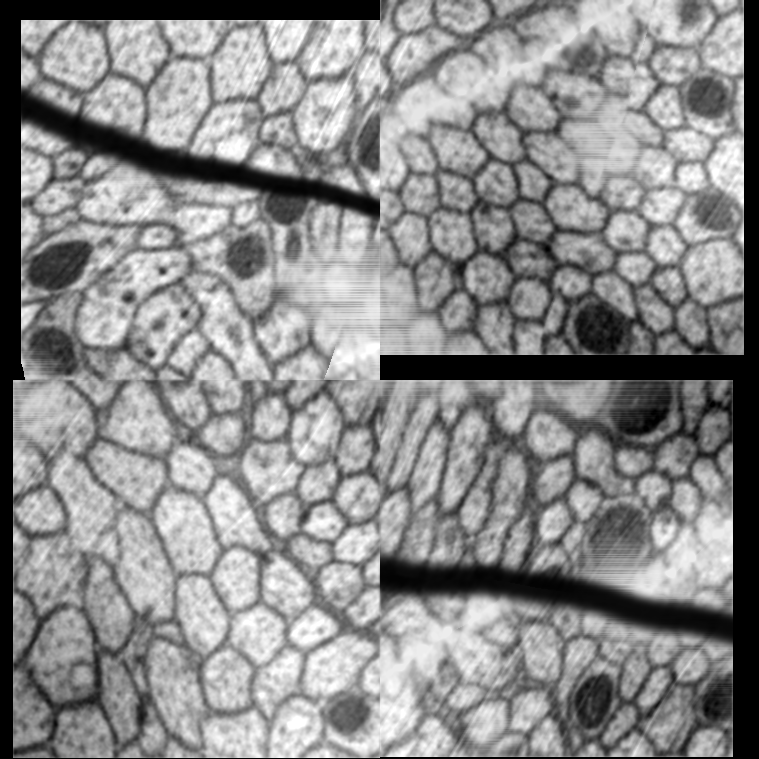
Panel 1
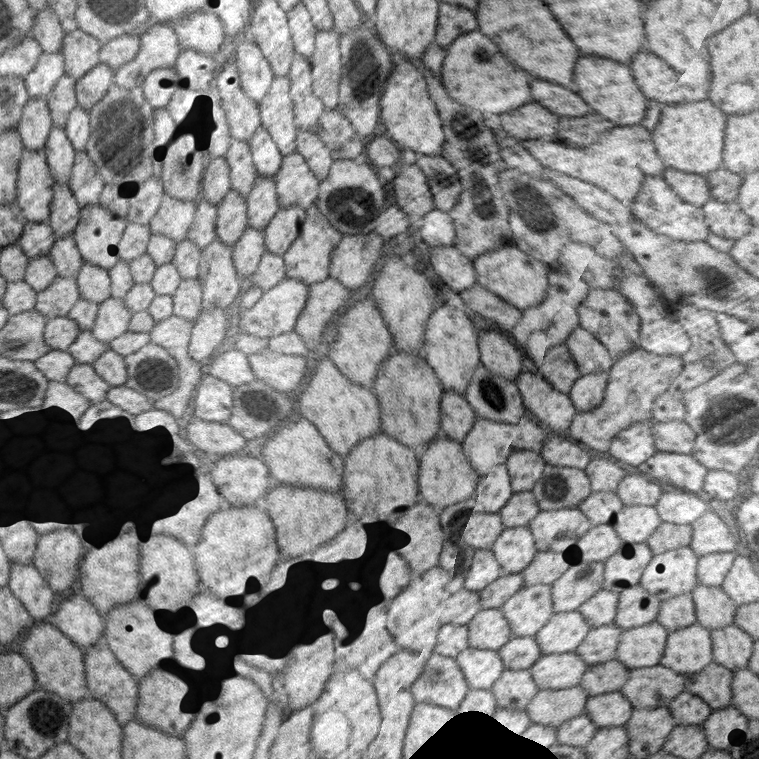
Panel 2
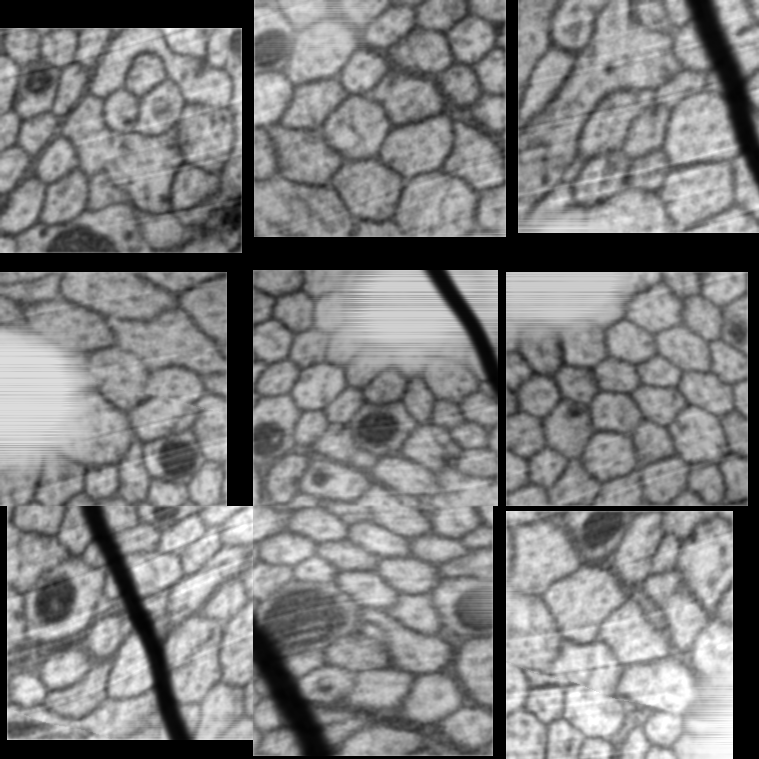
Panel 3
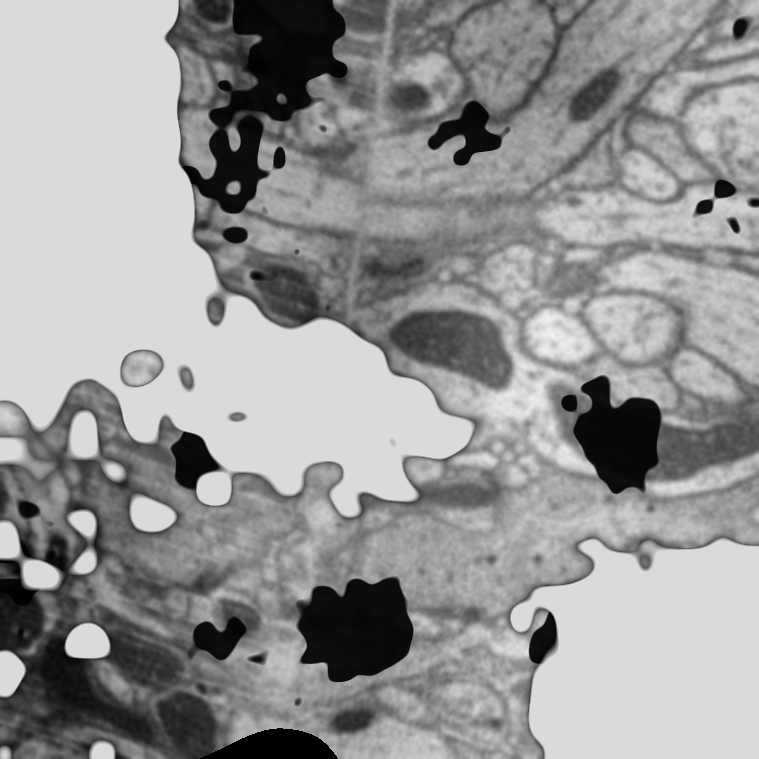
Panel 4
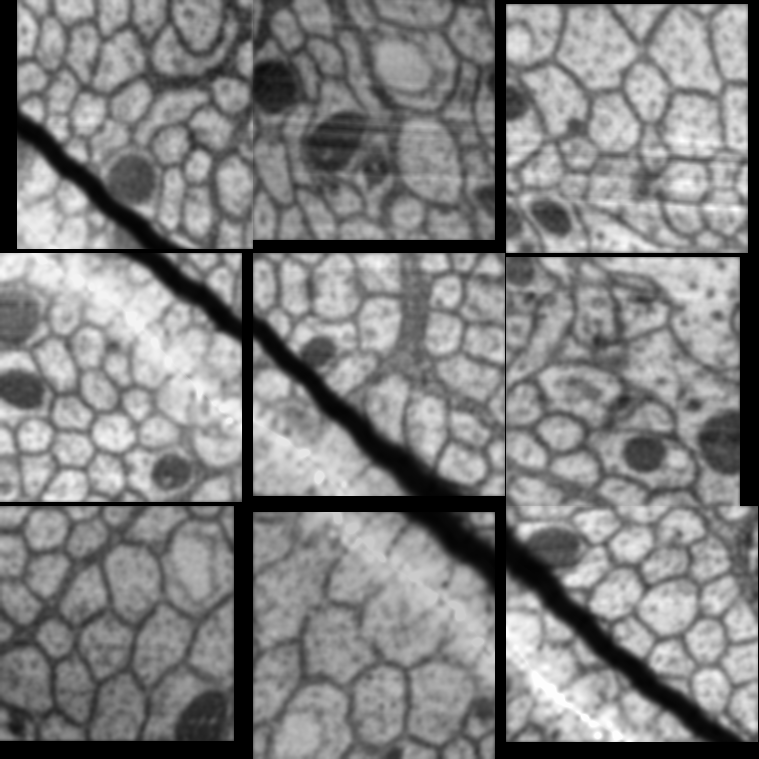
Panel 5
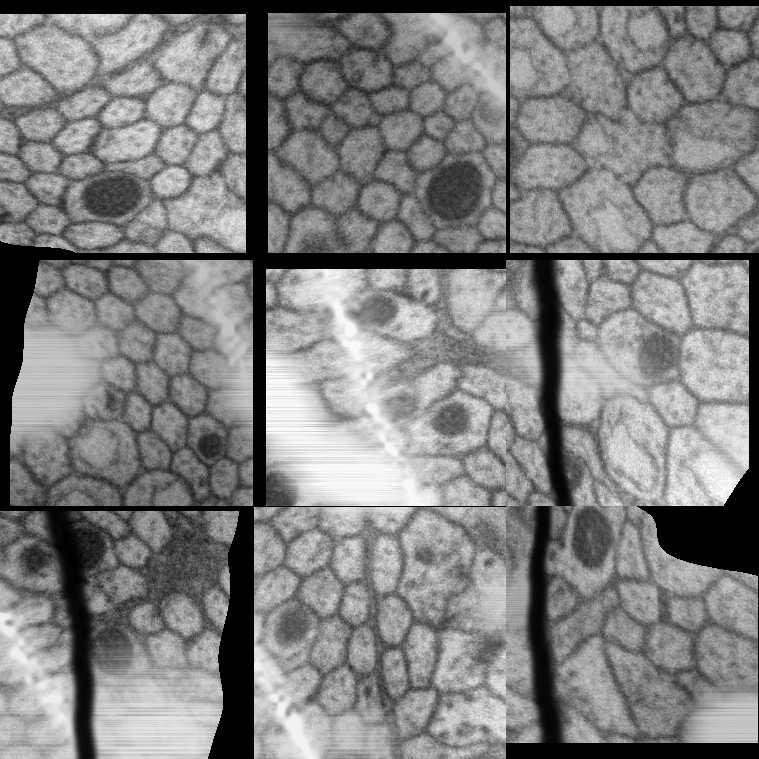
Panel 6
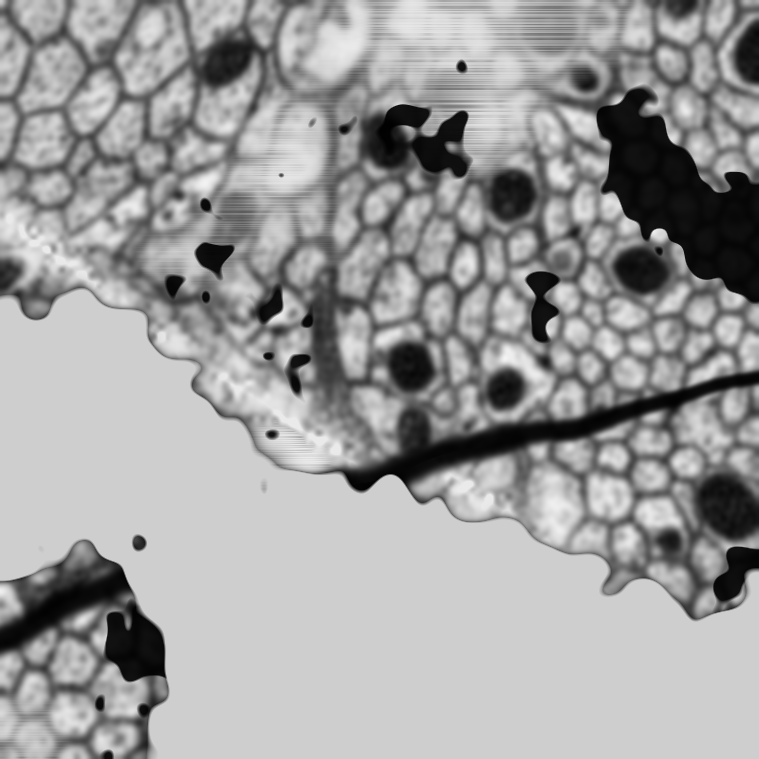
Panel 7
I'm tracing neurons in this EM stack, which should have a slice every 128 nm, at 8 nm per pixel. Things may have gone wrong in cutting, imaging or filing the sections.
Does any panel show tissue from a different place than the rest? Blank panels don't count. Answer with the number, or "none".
4

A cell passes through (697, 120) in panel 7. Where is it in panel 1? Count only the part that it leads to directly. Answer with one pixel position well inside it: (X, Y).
(714, 429)

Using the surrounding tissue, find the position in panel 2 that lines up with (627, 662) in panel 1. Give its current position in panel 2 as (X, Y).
(119, 350)

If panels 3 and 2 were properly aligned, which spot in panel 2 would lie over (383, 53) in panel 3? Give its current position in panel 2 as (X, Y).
(62, 604)

